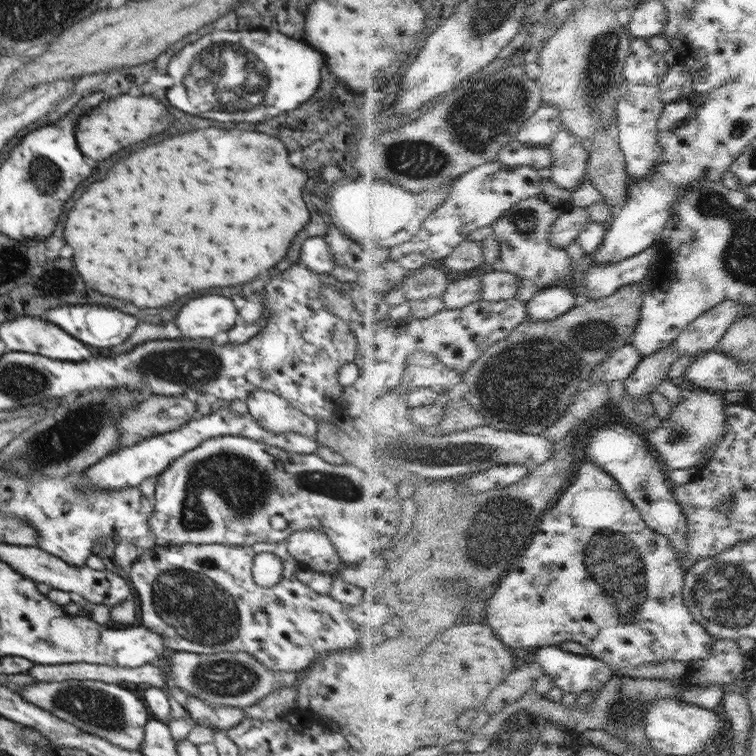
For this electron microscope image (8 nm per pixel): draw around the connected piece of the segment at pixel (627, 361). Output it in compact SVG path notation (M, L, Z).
M632 342L619 348L613 357L599 367L595 380L604 382L625 381L640 366L643 359L640 349Z

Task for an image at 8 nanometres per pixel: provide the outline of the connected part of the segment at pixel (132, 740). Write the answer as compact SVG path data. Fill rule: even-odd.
M65 680L64 682L42 682L34 685L18 686L22 690L18 693L24 697L24 700L47 710L58 718L74 724L79 730L94 734L100 738L105 738L114 746L125 748L126 750L138 750L143 746L144 742L144 725L149 721L151 715L148 714L142 700L133 694L130 689L125 686L118 686L115 684L108 684L107 682L93 681L93 680Z

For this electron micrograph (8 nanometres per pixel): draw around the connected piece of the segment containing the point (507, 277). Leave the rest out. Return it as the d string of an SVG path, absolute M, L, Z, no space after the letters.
M503 268L490 269L482 275L484 279L483 298L491 301L505 301L520 294L522 279L513 272Z

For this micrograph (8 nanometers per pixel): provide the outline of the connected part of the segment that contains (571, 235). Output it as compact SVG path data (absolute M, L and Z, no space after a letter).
M576 206L566 211L555 222L553 226L551 243L558 248L568 248L570 244L574 244L581 232L591 220L591 212L589 207Z

